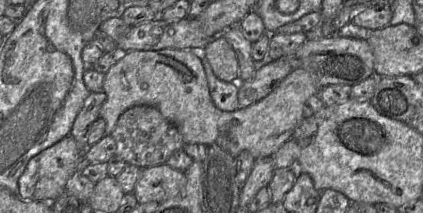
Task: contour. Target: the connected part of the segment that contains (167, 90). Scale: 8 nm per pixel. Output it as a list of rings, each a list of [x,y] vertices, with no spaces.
[[[163,49],[158,51],[134,50],[118,55],[117,62],[105,74],[103,92],[106,100],[100,110],[100,117],[106,123],[106,135],[111,135],[118,118],[127,109],[148,105],[157,108],[173,124],[182,136],[185,145],[216,144],[236,158],[241,152],[250,152],[255,159],[272,157],[289,139],[304,117],[304,106],[307,100],[318,94],[320,89],[312,76],[304,69],[293,70],[265,98],[257,103],[232,112],[219,110],[213,103],[201,60],[201,53],[191,50]]]

